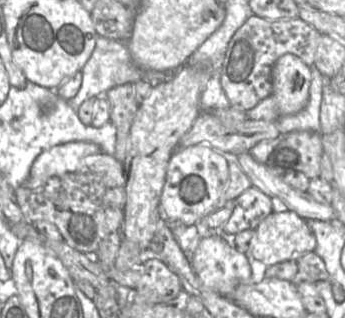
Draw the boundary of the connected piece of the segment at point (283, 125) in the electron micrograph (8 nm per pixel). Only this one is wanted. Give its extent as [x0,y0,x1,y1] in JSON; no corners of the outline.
[277,66,324,134]

